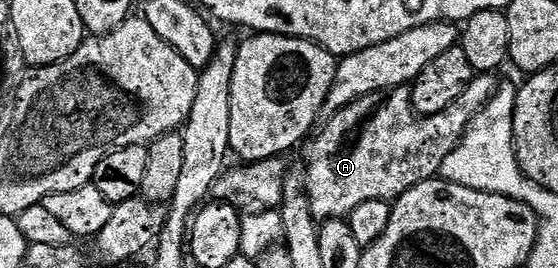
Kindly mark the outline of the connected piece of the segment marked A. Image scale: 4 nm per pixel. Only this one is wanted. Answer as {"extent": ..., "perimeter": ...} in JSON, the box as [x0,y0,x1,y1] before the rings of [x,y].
{"extent":[306,73,497,222],"perimeter":[[[491,73],[476,74],[475,80],[449,105],[449,109],[441,109],[436,115],[420,116],[411,108],[410,86],[395,87],[392,91],[378,91],[356,99],[347,107],[342,107],[336,115],[326,120],[323,132],[306,144],[307,165],[306,193],[309,199],[310,211],[318,222],[327,219],[349,217],[353,209],[365,201],[386,199],[394,201],[403,195],[413,185],[426,179],[434,179],[439,175],[441,165],[449,153],[463,139],[467,126],[474,121],[475,114],[490,101],[497,86],[496,76]]]}

